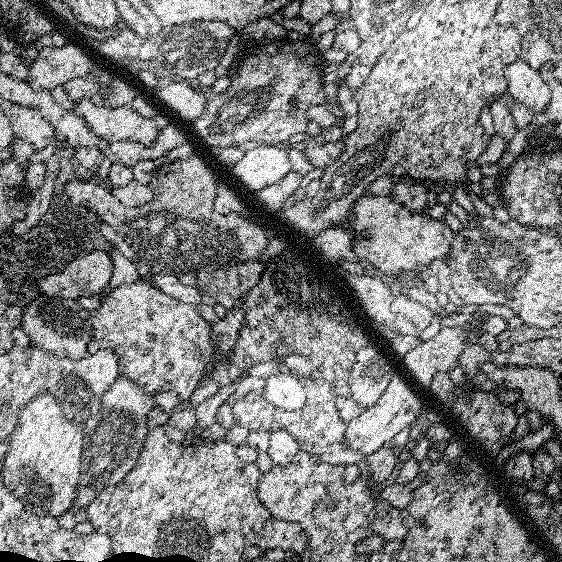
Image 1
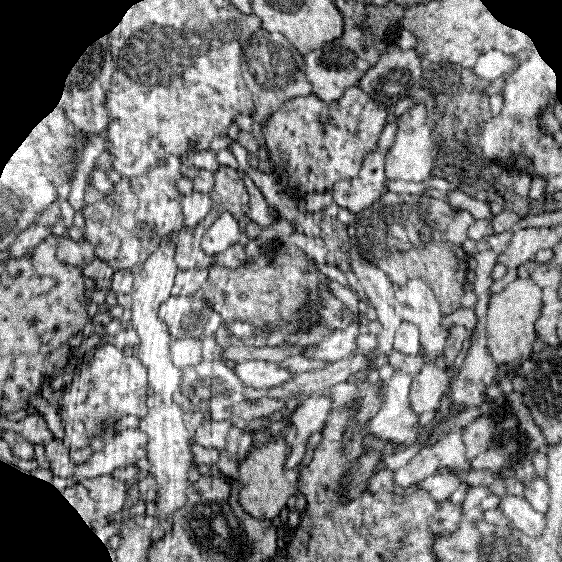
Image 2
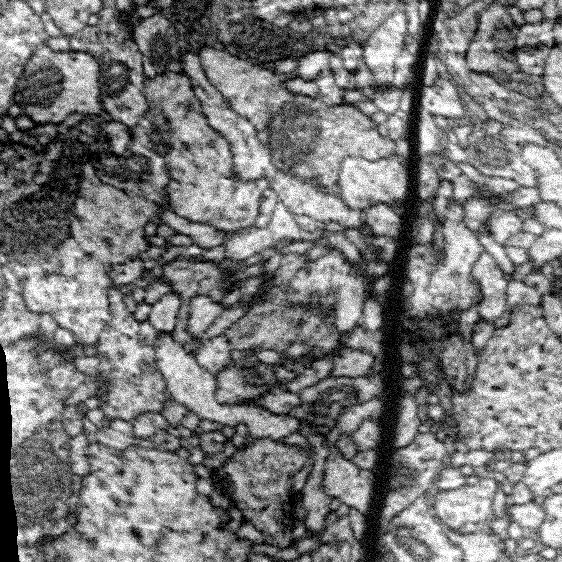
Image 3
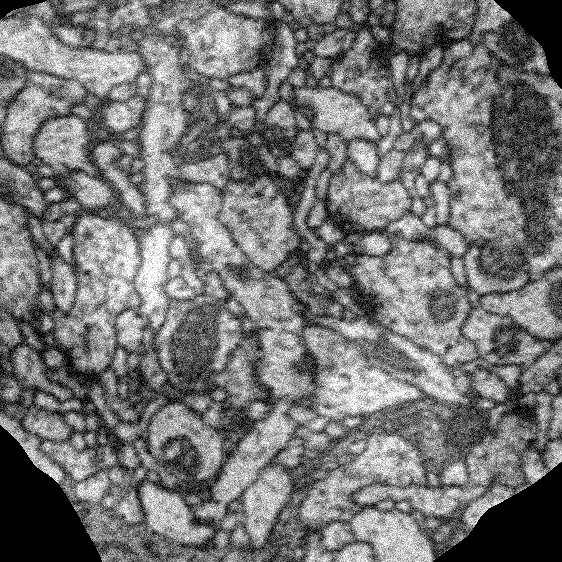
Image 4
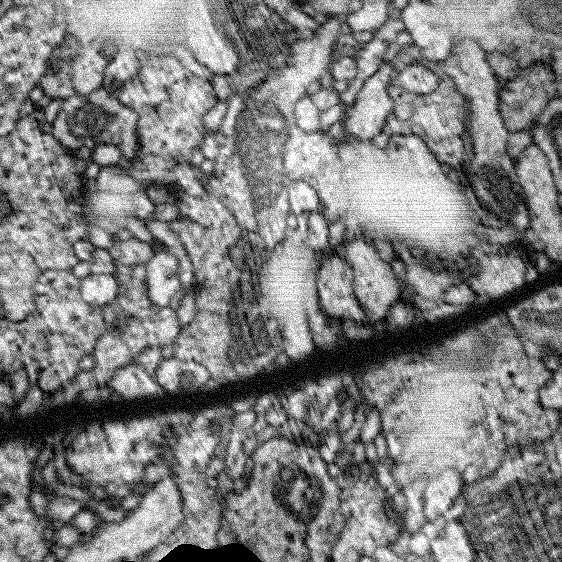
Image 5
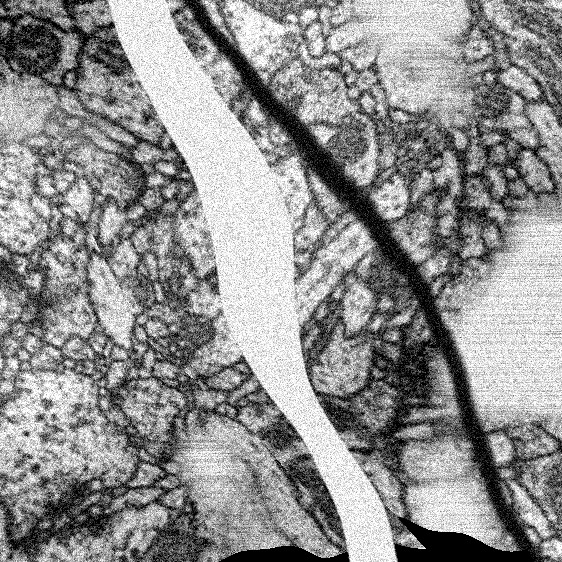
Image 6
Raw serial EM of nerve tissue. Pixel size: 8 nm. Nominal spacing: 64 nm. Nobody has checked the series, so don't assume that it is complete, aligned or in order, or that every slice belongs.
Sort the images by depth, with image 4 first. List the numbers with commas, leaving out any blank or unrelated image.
4, 6, 3, 2, 1, 5

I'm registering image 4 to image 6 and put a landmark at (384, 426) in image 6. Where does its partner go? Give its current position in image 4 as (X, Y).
(4, 126)

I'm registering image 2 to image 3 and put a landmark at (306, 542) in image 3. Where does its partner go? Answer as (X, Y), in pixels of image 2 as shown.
(93, 465)

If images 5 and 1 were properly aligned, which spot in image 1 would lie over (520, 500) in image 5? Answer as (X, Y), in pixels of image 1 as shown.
(540, 6)

